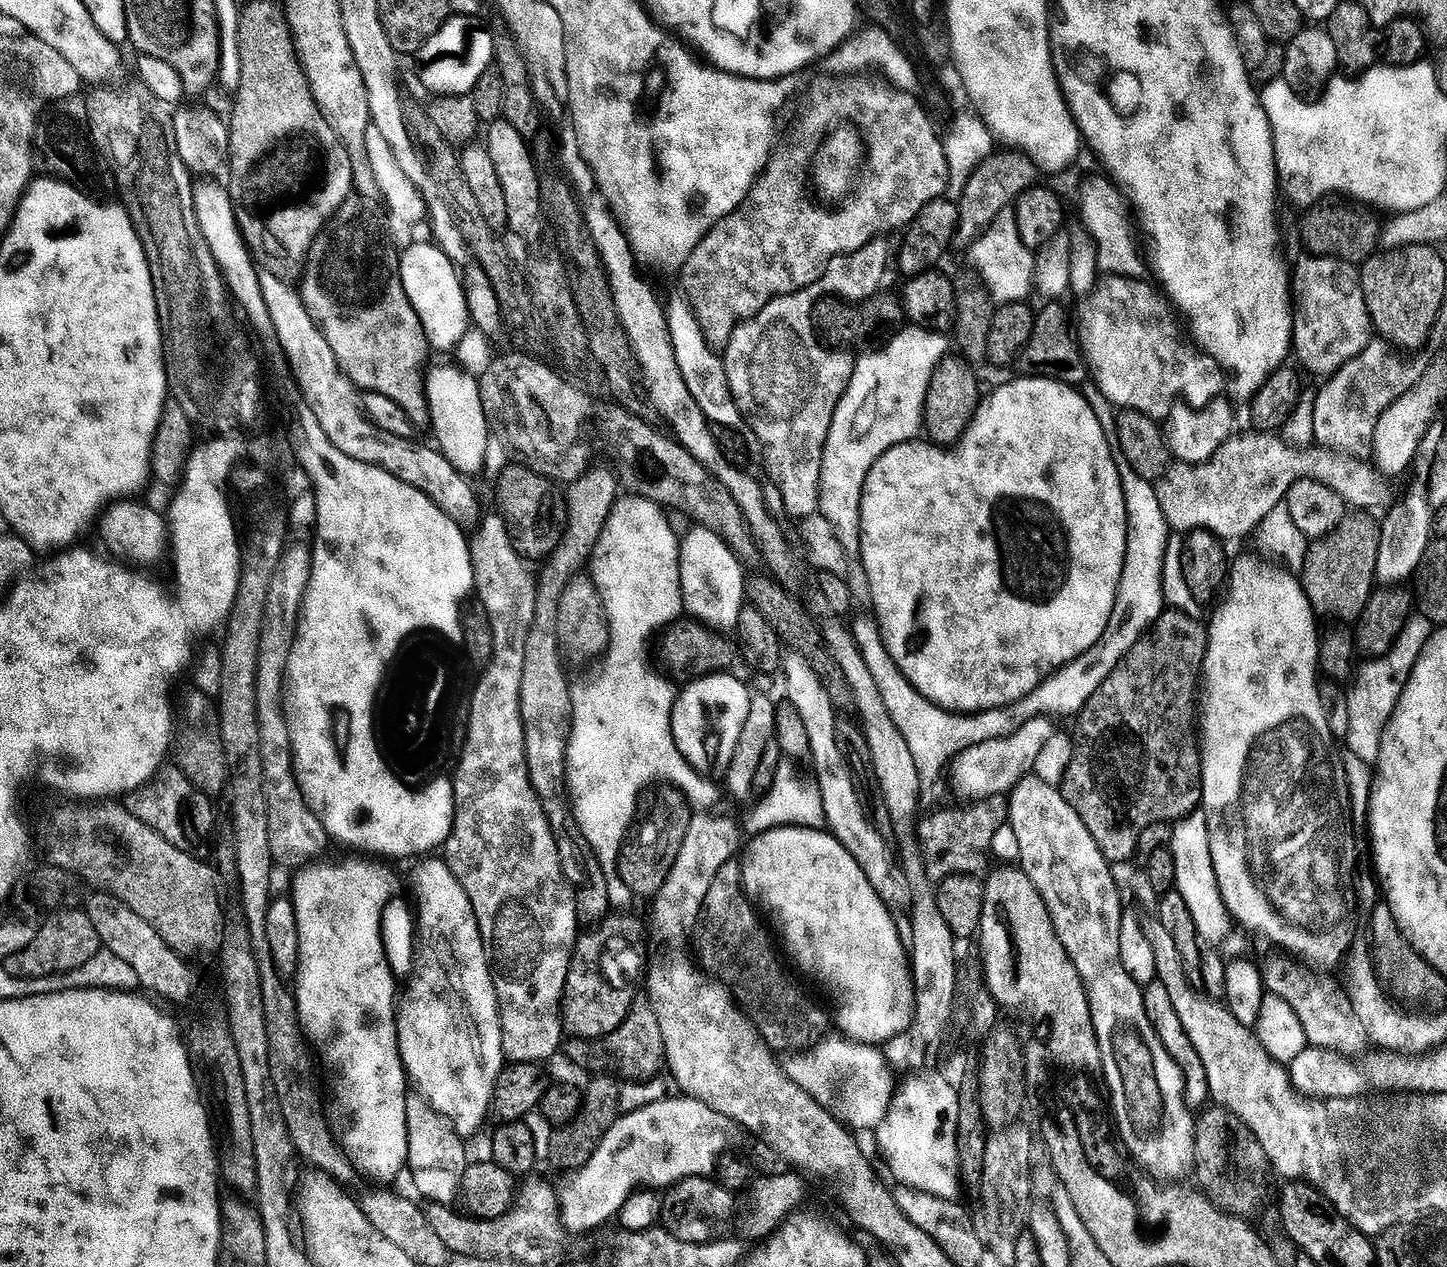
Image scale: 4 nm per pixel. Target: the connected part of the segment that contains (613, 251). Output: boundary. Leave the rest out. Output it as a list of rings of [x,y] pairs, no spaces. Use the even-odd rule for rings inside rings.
[[[590,212],[589,225],[592,236],[602,258],[613,292],[621,324],[629,336],[632,347],[644,370],[646,397],[653,408],[673,426],[675,435],[688,431],[691,427],[707,425],[708,419],[698,406],[696,397],[685,380],[677,362],[670,328],[669,315],[665,313],[651,284],[636,275],[638,260],[634,256],[630,241],[621,225],[606,212]]]

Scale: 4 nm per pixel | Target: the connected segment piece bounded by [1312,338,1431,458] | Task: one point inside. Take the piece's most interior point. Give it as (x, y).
(1347, 410)

